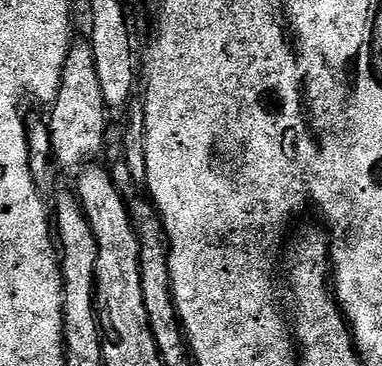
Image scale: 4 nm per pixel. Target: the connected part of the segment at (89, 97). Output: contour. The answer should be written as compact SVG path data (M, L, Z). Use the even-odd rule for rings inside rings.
M75 41L64 61L64 73L58 86L58 96L49 108L48 126L52 137L53 161L59 168L77 173L91 162L93 155L102 151L106 139L108 108L104 93L100 93L100 80L96 77L96 61L89 42Z

